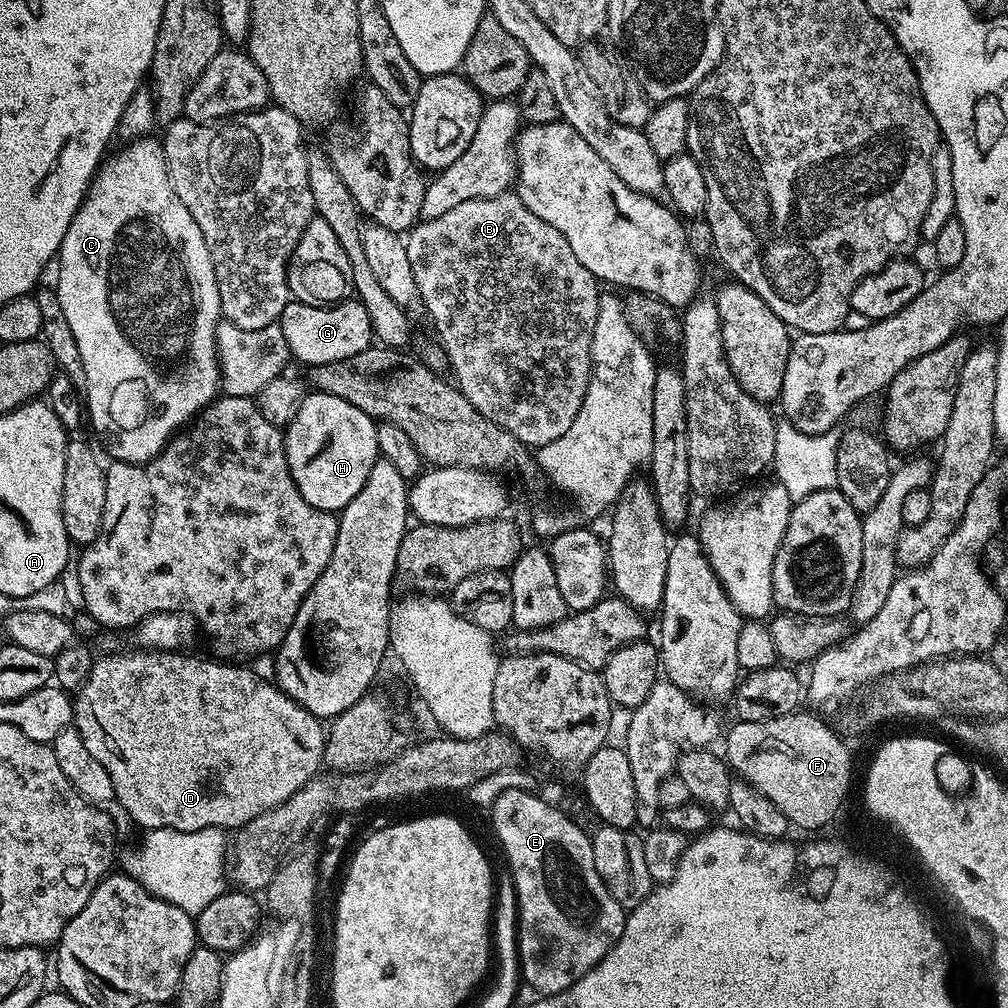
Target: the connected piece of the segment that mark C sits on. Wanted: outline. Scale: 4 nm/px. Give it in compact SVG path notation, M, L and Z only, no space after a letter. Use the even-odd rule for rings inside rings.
M141 138L133 140L131 143L125 143L120 149L121 152L113 151L101 163L100 167L96 169L96 175L92 178L92 184L88 187L88 195L84 197L84 201L80 204L80 209L74 214L74 218L70 222L70 226L66 230L66 238L60 243L60 250L58 253L58 265L60 264L60 277L54 283L54 291L58 302L62 306L62 312L68 322L70 322L70 330L74 330L74 338L78 342L78 354L82 358L82 366L86 370L86 386L83 391L86 393L86 416L92 424L101 432L102 435L108 439L108 448L113 453L111 454L115 459L125 460L131 464L144 464L148 460L153 460L157 454L163 450L164 445L181 431L199 413L200 409L211 404L213 400L217 399L218 393L222 388L222 381L220 379L220 357L216 354L216 325L220 323L222 317L220 314L220 295L218 294L218 282L214 274L214 266L210 258L210 250L206 246L206 238L202 238L202 230L198 230L198 222L194 222L194 218L190 214L190 210L182 202L182 198L178 198L178 194L172 185L172 179L168 173L168 163L164 157L164 146L159 139Z

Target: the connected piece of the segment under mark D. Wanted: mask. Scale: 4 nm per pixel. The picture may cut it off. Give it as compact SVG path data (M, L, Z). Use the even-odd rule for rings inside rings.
M135 650L135 651L136 651L136 652L120 652L120 653L118 653L118 654L117 654L117 656L104 656L104 657L102 657L102 658L101 658L101 656L100 656L100 657L99 657L99 659L97 659L97 660L96 660L96 661L95 661L95 664L94 664L94 666L93 666L93 668L92 668L92 672L91 672L91 674L90 674L90 675L89 675L89 676L88 676L88 680L87 680L87 681L85 681L85 683L84 683L84 684L83 684L83 685L81 685L81 687L80 687L80 689L79 689L79 691L78 691L78 695L77 695L77 696L76 696L76 697L75 697L75 700L74 700L74 726L75 726L75 728L76 728L76 729L77 729L77 730L79 730L79 731L80 731L80 734L81 734L81 736L82 736L82 738L83 738L83 739L84 739L84 740L85 740L85 744L86 744L86 749L87 749L87 750L90 750L90 752L91 752L91 753L92 753L92 755L93 755L93 756L94 756L94 758L96 758L96 759L97 759L97 760L98 760L98 762L100 762L100 763L101 763L101 764L102 764L102 766L104 766L104 767L105 767L105 768L106 768L106 770L108 770L108 771L109 771L109 776L110 776L110 778L111 778L111 779L112 779L112 780L113 780L113 790L114 790L114 792L115 792L115 799L114 799L114 800L115 800L115 803L116 803L116 804L118 804L118 803L120 803L120 804L121 804L121 806L122 806L122 807L124 807L124 812L125 812L125 814L126 814L126 815L128 815L128 816L129 816L129 818L130 818L130 819L132 819L132 820L133 820L133 822L134 822L134 823L136 823L136 824L141 824L141 826L142 826L142 827L141 827L141 829L144 829L144 830L151 830L151 829L153 829L153 828L173 828L173 829L174 829L174 830L182 830L182 831L183 831L183 832L189 832L189 831L190 831L190 830L202 830L202 829L203 829L203 828L222 828L222 829L225 829L225 830L238 830L238 829L239 829L239 828L240 828L240 827L241 827L241 826L242 826L242 825L243 825L243 824L245 824L245 823L246 823L246 822L250 822L250 821L251 821L251 820L253 820L253 819L254 819L254 818L258 818L258 814L266 814L266 810L270 810L270 809L271 809L271 808L273 808L273 807L274 807L274 806L278 806L278 805L279 805L279 804L281 804L281 803L282 803L282 802L286 802L286 798L290 798L290 797L291 797L291 796L293 796L293 794L295 794L295 792L297 792L297 791L298 791L298 790L299 790L299 789L300 789L300 788L301 788L301 787L302 787L302 786L306 786L306 782L307 782L307 781L308 781L308 780L310 780L310 779L312 779L312 777L313 777L313 776L315 776L315 775L317 775L317 773L319 773L319 772L320 772L320 771L321 771L321 768L320 768L320 766L321 766L321 767L322 767L322 765L323 765L323 764L324 764L324 763L325 763L325 741L326 741L326 728L325 728L325 725L324 725L324 724L323 724L323 723L322 723L322 720L321 720L321 717L318 717L318 716L315 716L315 715L314 715L314 714L312 714L312 713L310 713L310 712L308 712L308 711L307 711L307 709L305 709L305 708L304 708L304 707L303 707L303 705L301 705L301 704L300 704L300 703L299 703L299 702L298 702L298 701L296 701L296 700L292 700L292 699L291 699L291 698L289 698L289 696L288 696L288 695L286 695L286 694L285 694L285 692L284 692L284 691L282 691L282 689L280 689L280 688L277 688L277 687L276 687L276 685L275 685L275 683L273 683L273 681L272 681L272 680L271 680L271 679L268 679L268 680L263 680L263 678L262 678L262 677L260 677L260 676L259 676L259 674L258 674L258 673L256 673L256 672L251 672L251 670L250 670L250 669L248 669L248 668L239 668L239 666L238 666L238 665L236 665L236 664L219 664L219 662L218 662L218 661L216 661L216 660L199 660L199 658L198 658L198 657L196 657L196 656L188 656L188 655L192 655L192 654L185 654L185 653L184 653L184 652L183 652L183 651L180 651L180 650L177 650L177 651L175 651L175 652L161 652L161 651L157 651L157 650Z

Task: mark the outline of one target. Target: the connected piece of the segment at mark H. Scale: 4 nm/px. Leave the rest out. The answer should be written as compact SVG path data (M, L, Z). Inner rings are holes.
M309 391L286 425L284 449L290 474L306 502L323 512L339 513L366 486L370 470L380 456L377 421L358 406L325 392Z

